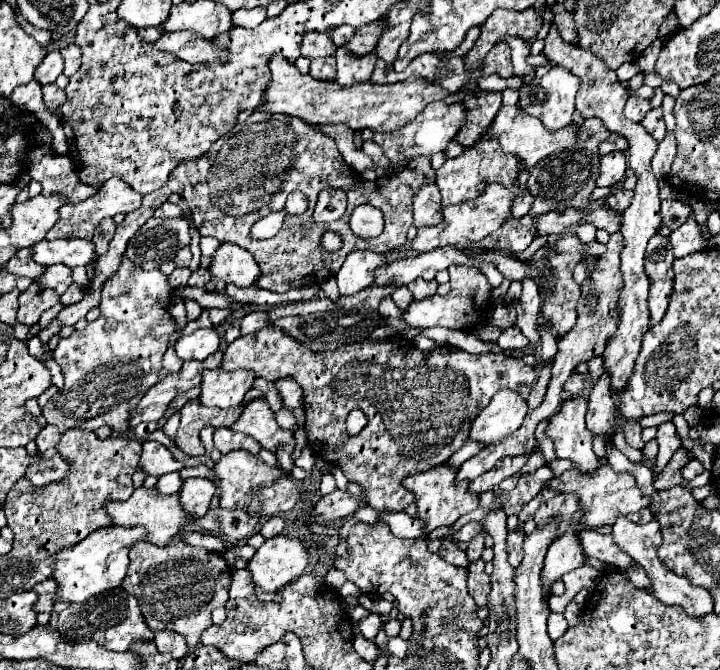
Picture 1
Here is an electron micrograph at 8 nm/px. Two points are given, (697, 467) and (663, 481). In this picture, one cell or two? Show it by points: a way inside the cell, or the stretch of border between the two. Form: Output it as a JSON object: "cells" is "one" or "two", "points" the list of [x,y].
{"cells":"two","points":[[689,482],[682,477],[680,471],[682,470],[682,467],[684,467],[684,465],[686,465],[686,463],[689,461],[690,457]]}

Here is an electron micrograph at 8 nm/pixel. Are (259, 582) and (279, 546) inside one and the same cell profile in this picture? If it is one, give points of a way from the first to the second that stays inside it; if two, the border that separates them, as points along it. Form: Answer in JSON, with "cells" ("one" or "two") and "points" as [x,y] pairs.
{"cells":"one","points":[[272,564]]}

